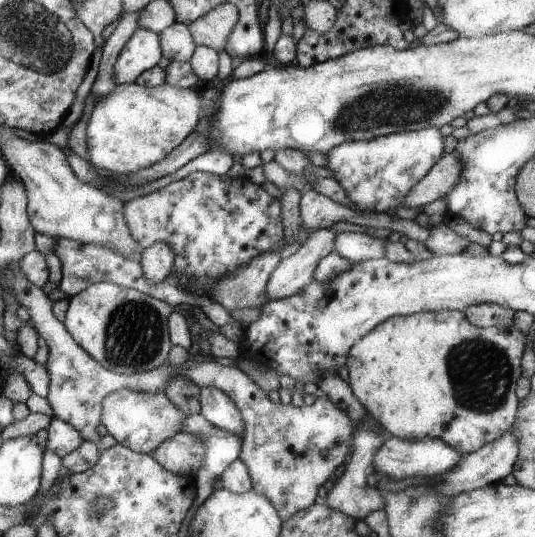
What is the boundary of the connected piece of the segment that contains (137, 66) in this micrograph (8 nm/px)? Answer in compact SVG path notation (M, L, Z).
M138 27L118 56L116 82L120 85L137 81L146 70L157 66L163 56L160 35Z

